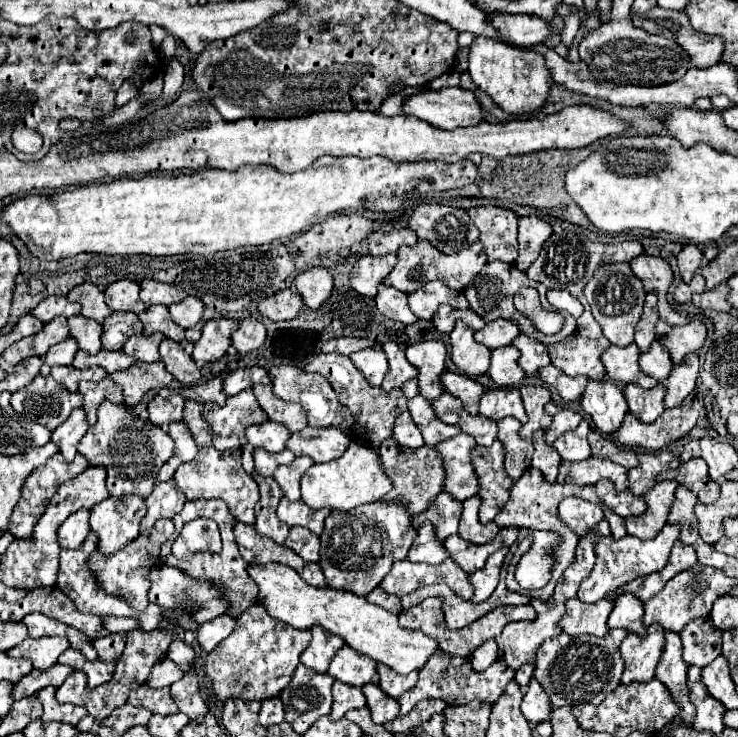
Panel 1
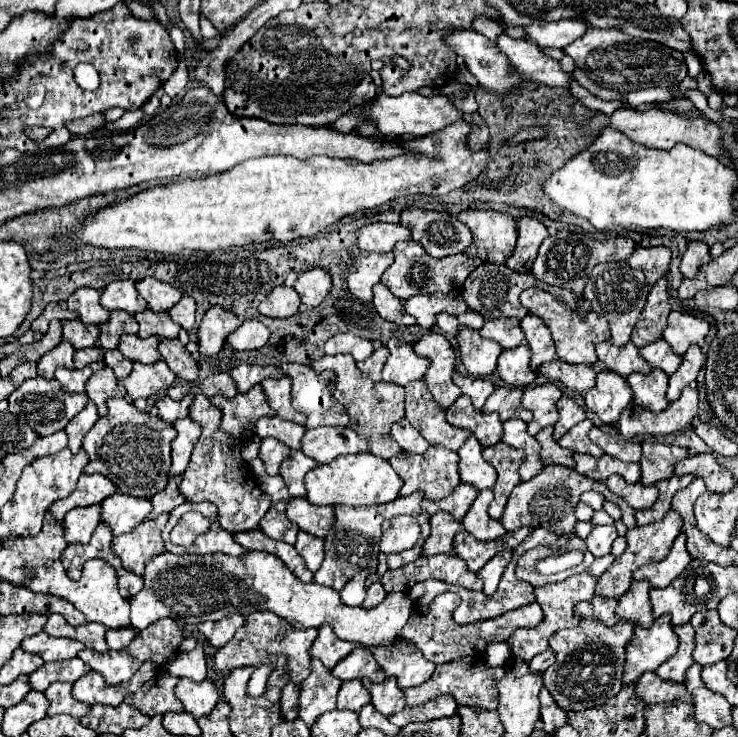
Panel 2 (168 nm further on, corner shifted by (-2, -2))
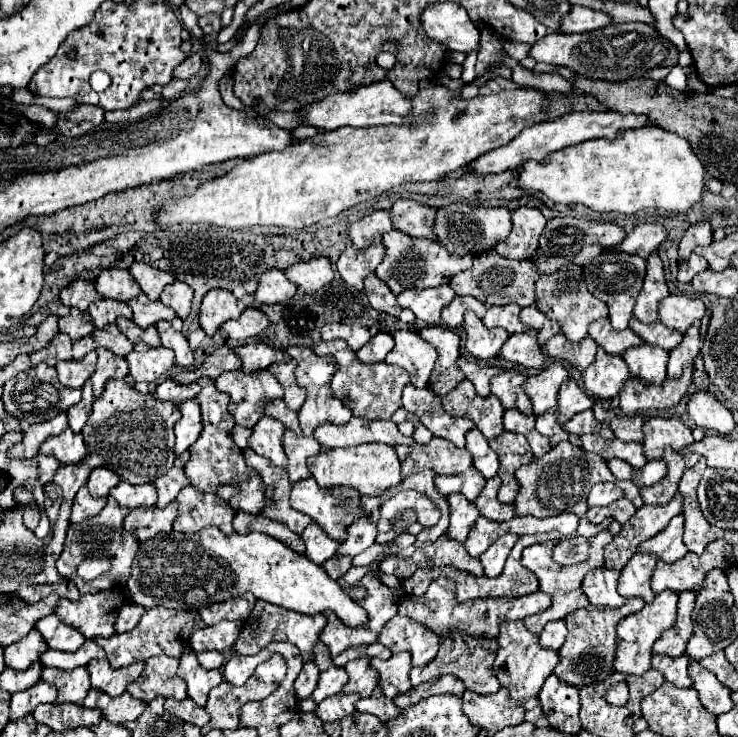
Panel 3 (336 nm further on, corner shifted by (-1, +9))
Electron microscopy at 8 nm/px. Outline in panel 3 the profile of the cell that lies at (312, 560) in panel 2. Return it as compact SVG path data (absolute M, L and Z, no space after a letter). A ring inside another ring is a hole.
M315 522L307 526L307 530L301 534L301 538L307 546L307 550L305 550L307 558L313 560L315 564L323 564L331 556L335 556L335 548L339 548L339 542L329 538Z

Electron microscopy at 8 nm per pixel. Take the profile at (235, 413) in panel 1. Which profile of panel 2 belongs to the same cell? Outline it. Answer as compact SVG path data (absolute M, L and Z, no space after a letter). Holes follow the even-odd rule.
M260 385L252 387L248 393L238 393L232 399L224 399L220 395L210 399L214 407L222 411L220 429L232 435L236 441L244 443L254 435L254 425L260 417L270 417L274 411L270 409L266 395Z

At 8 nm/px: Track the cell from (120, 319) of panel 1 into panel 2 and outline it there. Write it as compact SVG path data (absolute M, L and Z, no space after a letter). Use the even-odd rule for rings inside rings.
M112 311L110 319L100 325L100 345L104 349L116 349L124 333L138 333L134 315L128 315L126 311Z

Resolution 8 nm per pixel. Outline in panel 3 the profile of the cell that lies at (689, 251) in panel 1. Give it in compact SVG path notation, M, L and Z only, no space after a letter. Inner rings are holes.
M697 222L691 224L689 230L685 232L683 240L679 242L679 256L683 260L689 258L689 254L695 250L695 246L709 246L713 242L713 230L709 222Z

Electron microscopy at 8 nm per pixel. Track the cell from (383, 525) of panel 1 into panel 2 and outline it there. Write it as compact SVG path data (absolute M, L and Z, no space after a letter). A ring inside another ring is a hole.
M412 493L408 497L396 497L394 501L384 503L384 505L372 505L372 507L340 505L340 507L336 507L336 521L334 521L332 529L328 531L328 535L324 539L324 563L314 573L314 581L318 585L326 585L326 587L332 587L336 591L342 591L344 585L356 573L368 569L372 565L372 561L378 557L380 539L382 539L382 523L390 521L396 515L410 515L420 525L422 533L420 533L420 539L414 545L414 559L418 559L422 543L430 533L430 523L428 523L430 517L420 509L420 501L422 501L422 493Z

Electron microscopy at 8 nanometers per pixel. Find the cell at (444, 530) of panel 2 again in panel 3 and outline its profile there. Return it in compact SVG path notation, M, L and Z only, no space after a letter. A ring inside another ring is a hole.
M449 494L447 500L451 506L451 524L447 534L459 542L465 542L469 536L469 530L475 526L479 510L475 508L473 502L467 502L467 498L459 494Z

